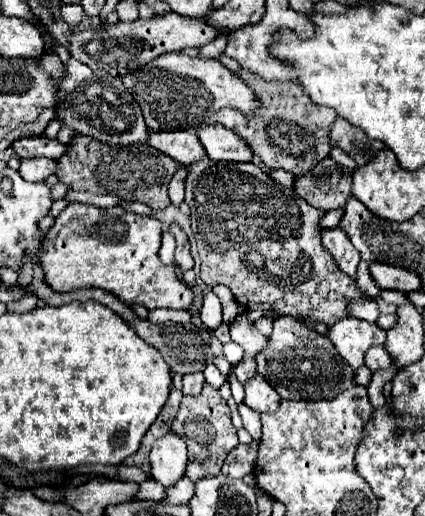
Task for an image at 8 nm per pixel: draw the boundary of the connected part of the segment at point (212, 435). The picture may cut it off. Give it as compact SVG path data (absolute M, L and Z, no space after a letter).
M204 384L202 392L198 396L182 398L180 410L178 410L176 418L172 420L170 432L180 436L188 446L186 476L192 482L196 482L204 476L216 476L220 472L228 452L238 446L236 428L232 426L232 420L230 420L230 408L228 408L226 400L220 396L220 392L216 388L212 388L210 384Z

